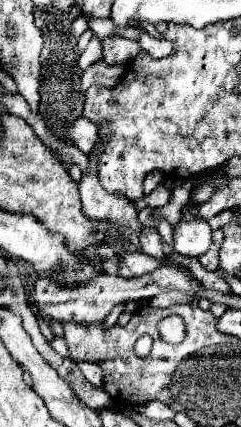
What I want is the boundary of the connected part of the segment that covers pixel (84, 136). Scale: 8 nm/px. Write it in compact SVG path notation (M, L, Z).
M79 117L79 119L67 129L65 135L71 137L73 143L75 143L85 155L89 155L89 153L95 149L93 145L97 143L97 125L91 123L91 121L87 121L85 117Z

